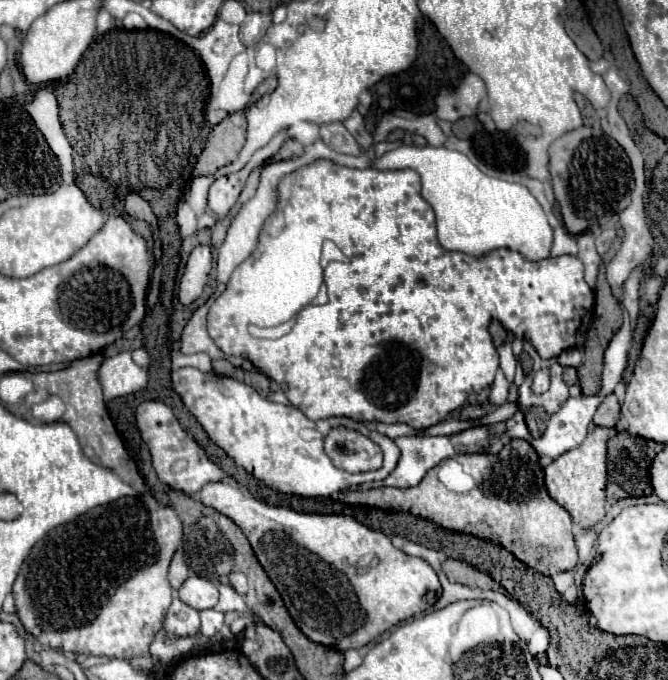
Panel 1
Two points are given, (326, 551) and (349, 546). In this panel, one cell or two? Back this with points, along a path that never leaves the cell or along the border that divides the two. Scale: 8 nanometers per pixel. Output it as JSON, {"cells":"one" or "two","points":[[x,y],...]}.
{"cells":"one","points":[[338,556]]}

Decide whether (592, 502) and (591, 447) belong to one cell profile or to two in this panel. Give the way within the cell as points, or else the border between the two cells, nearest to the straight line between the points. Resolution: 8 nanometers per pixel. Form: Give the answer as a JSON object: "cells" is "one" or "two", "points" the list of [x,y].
{"cells":"one","points":[[592,475]]}

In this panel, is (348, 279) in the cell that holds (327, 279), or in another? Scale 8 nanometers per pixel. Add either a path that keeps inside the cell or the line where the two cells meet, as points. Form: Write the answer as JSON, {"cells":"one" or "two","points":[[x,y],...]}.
{"cells":"one","points":[[338,279]]}

